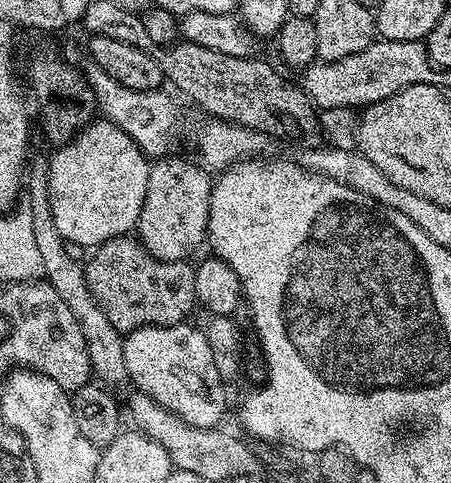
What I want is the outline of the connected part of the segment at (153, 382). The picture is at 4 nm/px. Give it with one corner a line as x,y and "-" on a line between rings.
186,321
183,323
172,323
166,327
140,327
139,329
128,332
124,336
125,344
123,345
123,361
127,361
128,382
130,384
134,383
132,386
136,390
142,391
144,395
150,395
159,405
163,405
171,413
178,415
184,423
190,423
196,427
216,427
222,422
220,419
225,415
225,399
221,396
222,384
218,380
215,361
211,357
211,345
207,345
207,337
204,330
200,326
192,327
191,324
192,322

